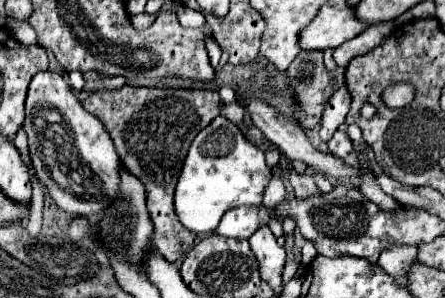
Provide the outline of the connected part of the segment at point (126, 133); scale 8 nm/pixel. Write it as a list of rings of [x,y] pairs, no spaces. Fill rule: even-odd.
[[[123,85],[115,91],[97,91],[83,101],[83,107],[107,127],[117,155],[127,171],[135,173],[147,185],[147,209],[155,225],[153,247],[159,249],[159,255],[171,263],[181,259],[195,241],[195,235],[189,229],[183,229],[175,217],[175,181],[191,141],[209,121],[215,119],[215,115],[219,115],[219,101],[221,97],[217,91],[173,91],[131,85]]]

